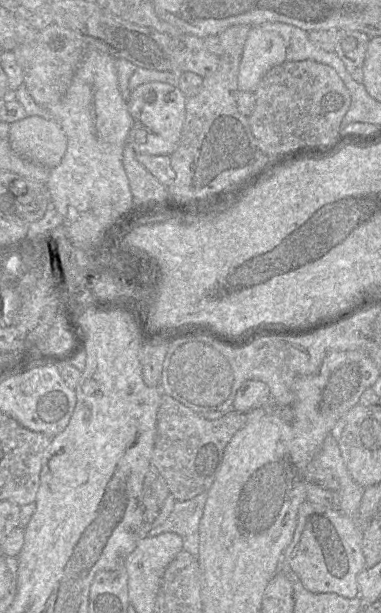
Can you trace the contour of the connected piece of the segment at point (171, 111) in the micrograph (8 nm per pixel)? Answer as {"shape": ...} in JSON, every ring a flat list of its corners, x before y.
{"shape":[[149,81,131,90,126,101,132,117,127,142,136,154,171,155,177,149,181,138,187,97,177,86]]}

